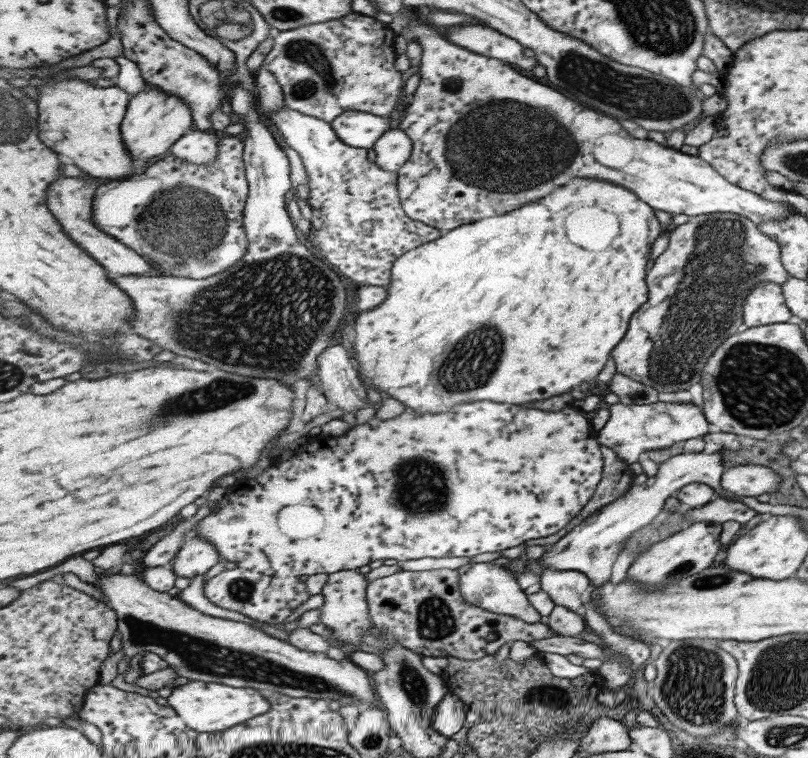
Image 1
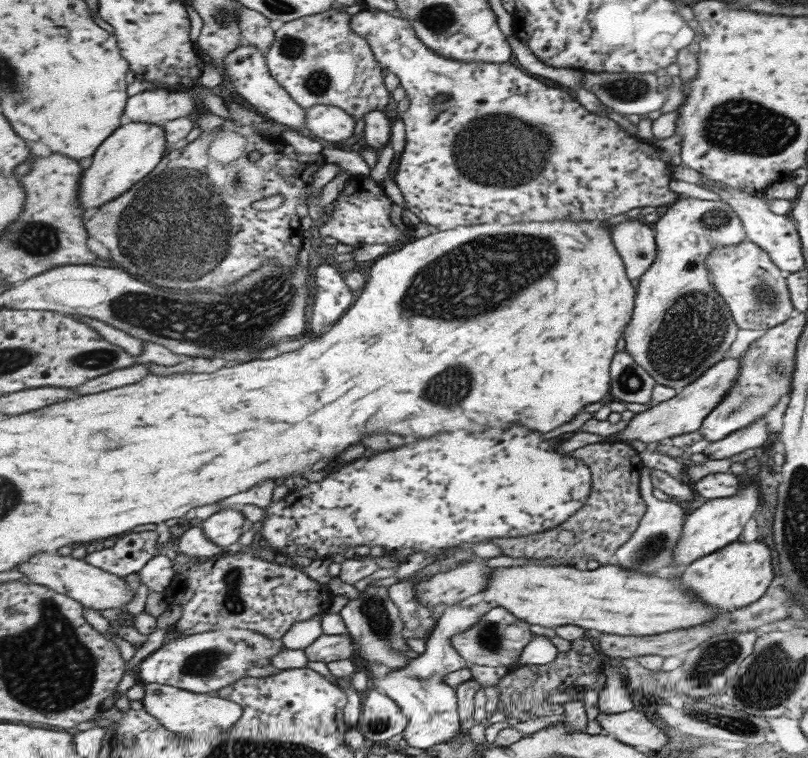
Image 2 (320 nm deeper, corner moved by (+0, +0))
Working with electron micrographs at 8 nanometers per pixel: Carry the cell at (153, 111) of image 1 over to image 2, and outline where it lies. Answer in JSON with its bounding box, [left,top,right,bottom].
[78,121,167,210]

